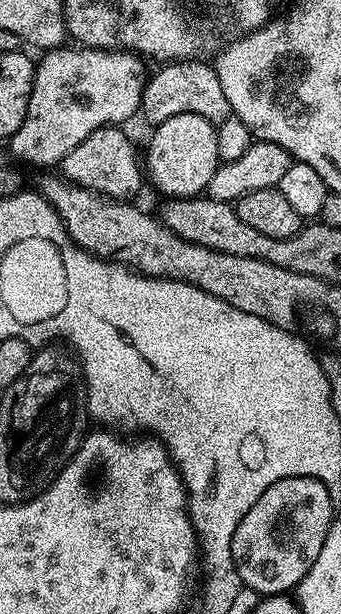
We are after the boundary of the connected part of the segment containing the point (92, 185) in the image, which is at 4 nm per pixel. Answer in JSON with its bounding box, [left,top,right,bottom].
[60,126,144,201]

